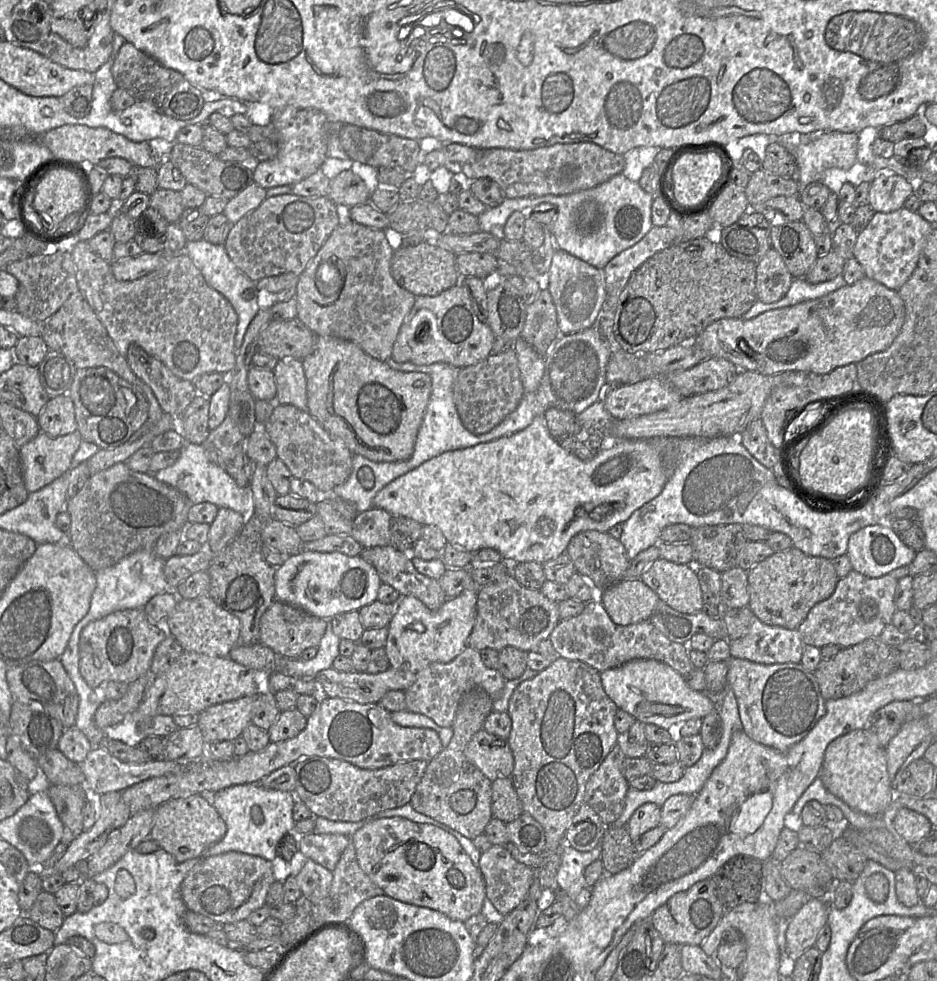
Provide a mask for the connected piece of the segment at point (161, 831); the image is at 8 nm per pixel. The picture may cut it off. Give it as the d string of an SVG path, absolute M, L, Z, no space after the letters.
M211 794L173 798L155 809L150 838L179 862L198 858L226 834L227 827L211 804Z

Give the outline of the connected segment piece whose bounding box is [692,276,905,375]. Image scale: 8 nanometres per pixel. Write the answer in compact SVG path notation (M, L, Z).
M865 276L825 296L768 310L749 320L719 319L707 326L692 342L707 352L709 357L724 358L740 371L753 371L762 375L776 375L785 371L828 374L838 367L856 364L871 354L887 350L899 334L904 319L905 307L898 292Z

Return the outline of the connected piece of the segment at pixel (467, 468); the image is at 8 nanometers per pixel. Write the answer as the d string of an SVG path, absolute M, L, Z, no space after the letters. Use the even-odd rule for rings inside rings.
M544 415L536 416L531 424L511 435L503 436L490 442L480 443L471 447L447 451L433 457L413 470L391 481L377 492L374 507L383 509L392 515L408 517L421 525L434 525L443 533L448 544L460 549L476 553L482 548L493 548L501 553L503 559L520 562L544 563L566 552L567 546L576 534L586 530L607 532L618 523L625 522L634 511L658 496L670 477L671 460L649 439L619 439L614 445L601 449L590 460L583 461L561 447L551 436Z

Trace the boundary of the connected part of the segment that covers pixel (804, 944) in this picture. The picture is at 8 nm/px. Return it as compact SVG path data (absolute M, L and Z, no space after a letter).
M808 898L806 903L784 923L784 940L787 953L798 958L815 942L821 929L827 924L827 906L821 899Z

